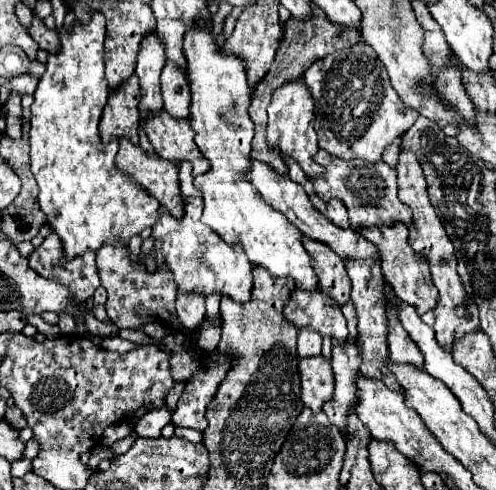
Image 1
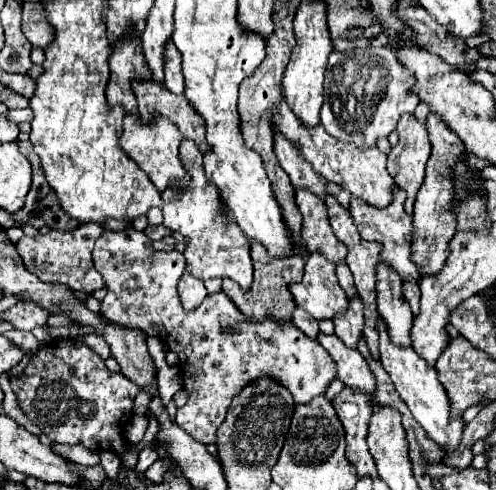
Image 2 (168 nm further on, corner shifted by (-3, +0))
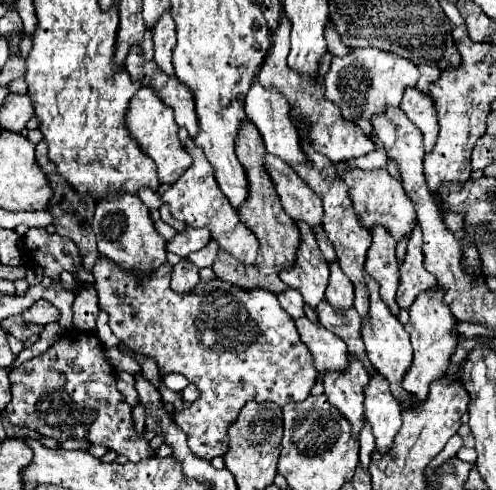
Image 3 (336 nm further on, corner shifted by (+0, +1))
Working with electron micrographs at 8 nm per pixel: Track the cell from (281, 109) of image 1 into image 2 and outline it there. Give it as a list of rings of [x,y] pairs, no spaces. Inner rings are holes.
[[[306,2],[300,4],[294,18],[294,32],[296,32],[296,46],[292,50],[290,64],[286,66],[282,90],[288,106],[300,118],[302,126],[316,128],[320,124],[320,106],[322,106],[322,82],[324,70],[328,64],[328,56],[332,52],[332,42],[328,34],[326,14],[322,2]]]

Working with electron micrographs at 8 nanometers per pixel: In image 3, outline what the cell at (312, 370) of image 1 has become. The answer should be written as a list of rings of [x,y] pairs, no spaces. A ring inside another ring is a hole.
[[[99,259],[93,267],[95,287],[99,293],[99,307],[109,313],[109,327],[115,337],[129,349],[135,349],[139,355],[155,359],[159,373],[181,373],[201,391],[201,397],[183,413],[177,413],[177,425],[187,435],[187,445],[193,455],[199,455],[205,461],[213,457],[223,457],[229,451],[227,429],[233,425],[247,401],[271,401],[277,405],[299,403],[307,399],[311,387],[317,381],[317,369],[313,367],[311,353],[303,347],[293,319],[281,309],[277,295],[267,289],[243,289],[233,283],[213,279],[199,281],[193,293],[175,293],[169,287],[171,265],[165,263],[147,279],[145,283],[135,283],[131,275],[119,271],[109,259]]]

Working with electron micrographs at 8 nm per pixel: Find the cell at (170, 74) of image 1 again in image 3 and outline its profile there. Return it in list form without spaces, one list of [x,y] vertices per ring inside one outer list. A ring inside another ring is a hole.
[[[167,9],[155,29],[153,29],[153,43],[155,43],[155,61],[161,67],[163,73],[173,75],[173,63],[171,63],[171,55],[175,49],[175,21],[171,19],[171,9]]]

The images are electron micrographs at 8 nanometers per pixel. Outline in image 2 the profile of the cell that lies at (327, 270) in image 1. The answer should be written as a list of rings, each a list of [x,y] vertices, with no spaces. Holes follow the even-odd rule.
[[[296,190],[296,206],[302,212],[302,248],[306,248],[308,254],[322,252],[332,264],[340,264],[346,260],[346,246],[334,236],[330,222],[328,222],[328,210],[326,204],[318,198],[314,198],[312,192]]]

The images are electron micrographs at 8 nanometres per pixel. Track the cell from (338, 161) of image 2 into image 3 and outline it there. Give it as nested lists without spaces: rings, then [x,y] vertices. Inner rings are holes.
[[[281,13],[279,15],[279,27],[275,31],[269,31],[271,47],[269,47],[267,59],[265,59],[263,67],[261,67],[259,83],[263,87],[277,87],[279,91],[283,91],[283,95],[291,103],[291,117],[293,117],[293,123],[297,125],[297,129],[301,127],[301,121],[309,121],[311,123],[311,129],[309,129],[311,147],[315,151],[327,155],[333,163],[339,163],[339,161],[345,161],[345,159],[355,159],[359,155],[371,153],[375,149],[375,145],[371,143],[371,139],[355,123],[345,121],[339,107],[325,97],[323,81],[303,77],[303,75],[299,75],[297,71],[293,71],[287,65],[289,33],[291,33],[291,21],[285,17],[285,13]]]

